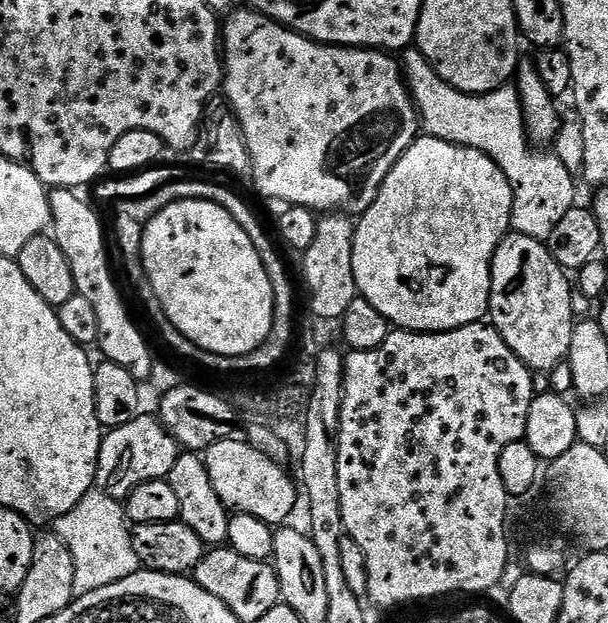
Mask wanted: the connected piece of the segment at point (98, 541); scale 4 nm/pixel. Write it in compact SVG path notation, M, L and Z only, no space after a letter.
M100 489L89 490L75 508L52 523L52 530L72 552L76 567L73 584L75 597L87 595L96 588L122 580L141 569L139 556L132 545L132 532L125 517L123 503Z

